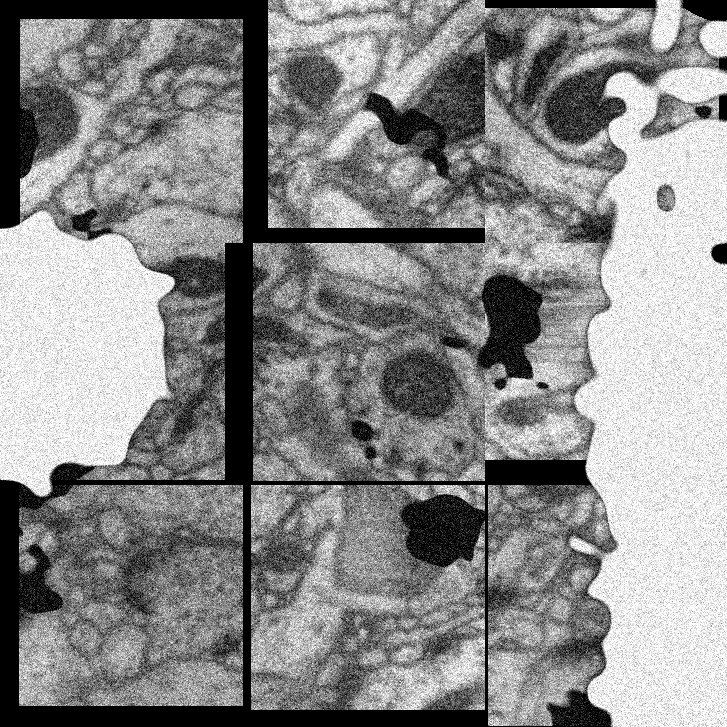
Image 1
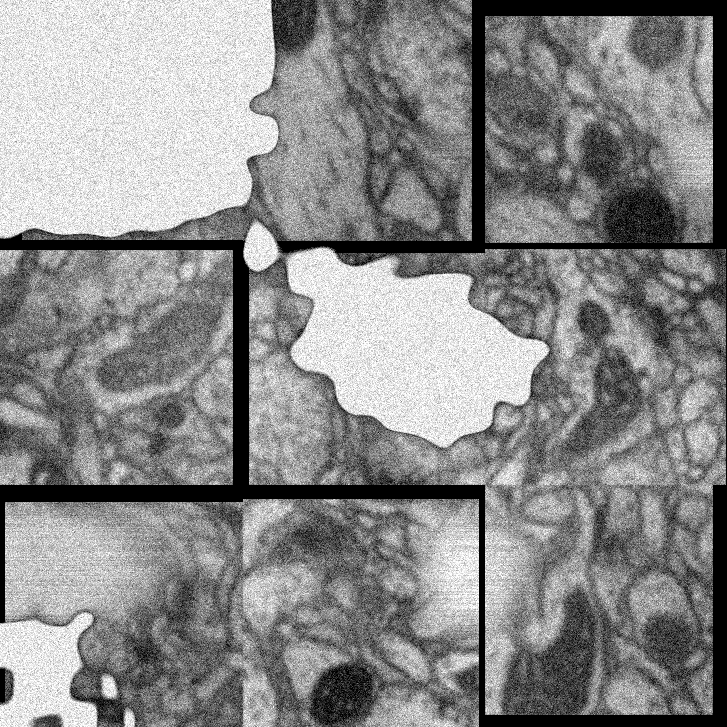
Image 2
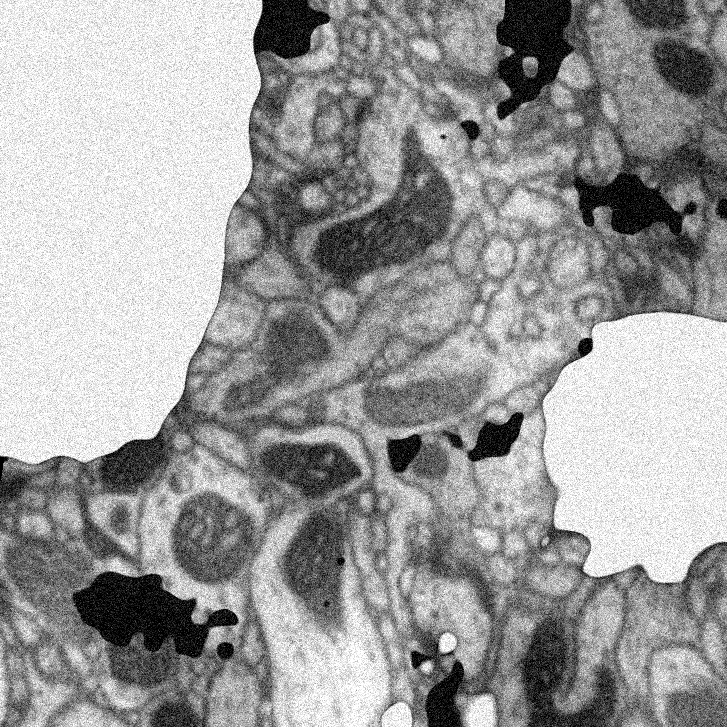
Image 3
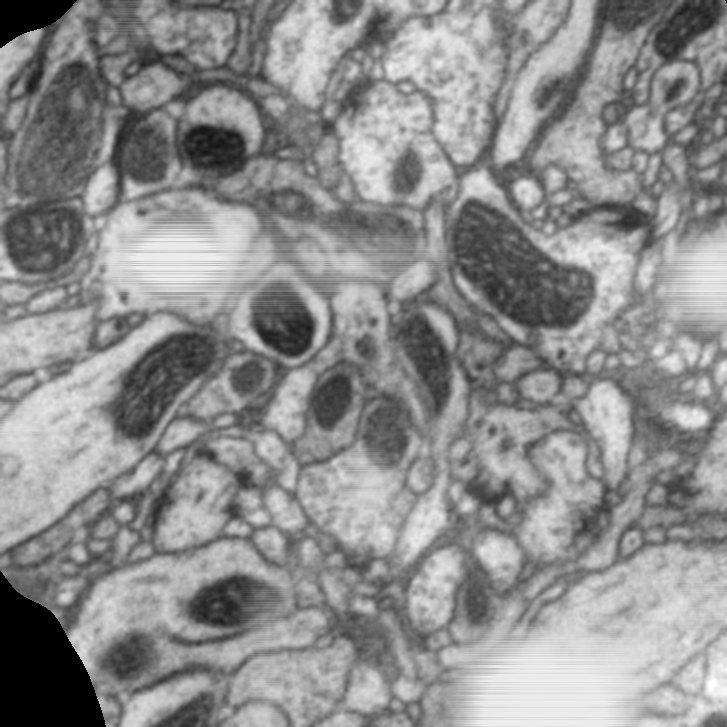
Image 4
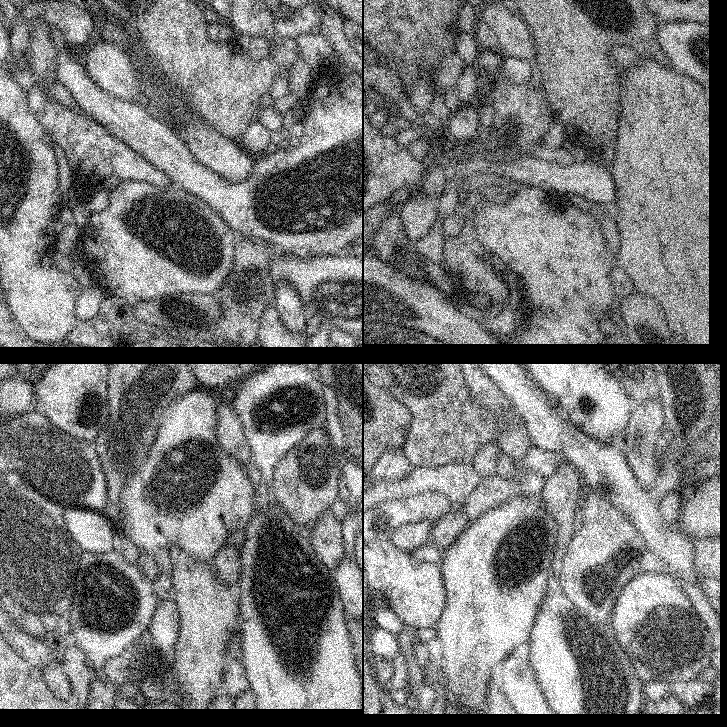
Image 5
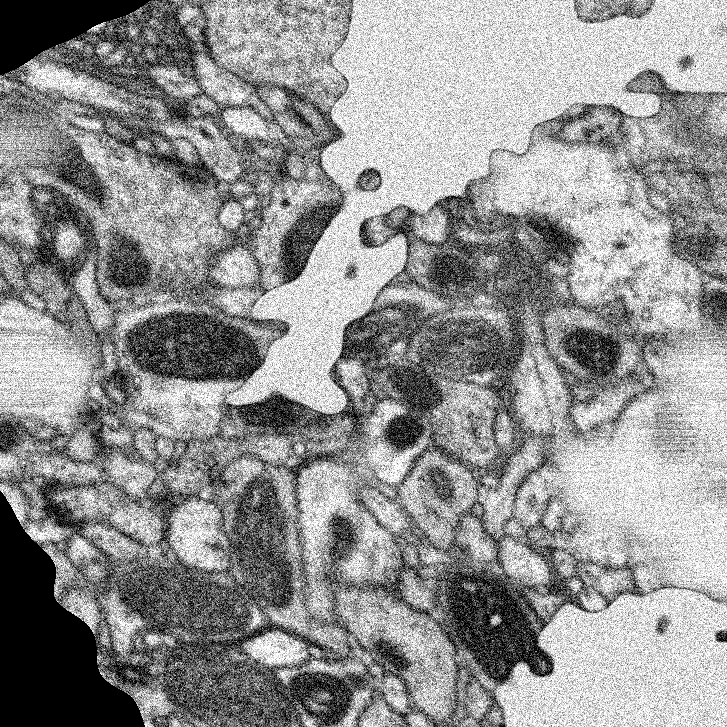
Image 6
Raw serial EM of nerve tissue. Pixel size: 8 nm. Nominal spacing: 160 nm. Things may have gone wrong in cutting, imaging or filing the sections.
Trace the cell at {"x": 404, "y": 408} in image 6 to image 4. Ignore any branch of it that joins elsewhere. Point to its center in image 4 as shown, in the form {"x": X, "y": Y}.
{"x": 284, "y": 317}

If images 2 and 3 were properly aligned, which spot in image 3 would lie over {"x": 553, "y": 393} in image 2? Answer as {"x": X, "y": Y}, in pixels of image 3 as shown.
{"x": 362, "y": 185}

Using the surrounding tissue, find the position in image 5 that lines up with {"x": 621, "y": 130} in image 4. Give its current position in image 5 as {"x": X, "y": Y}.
{"x": 239, "y": 29}

